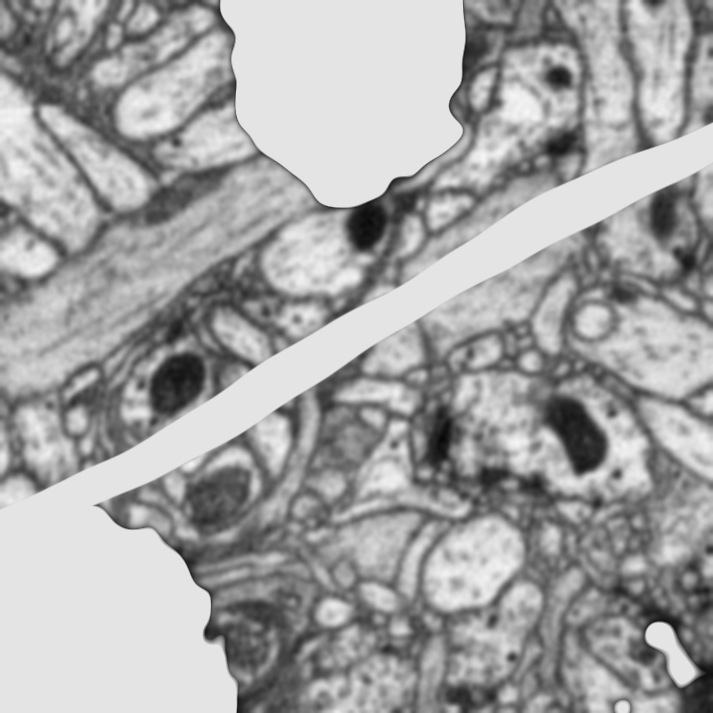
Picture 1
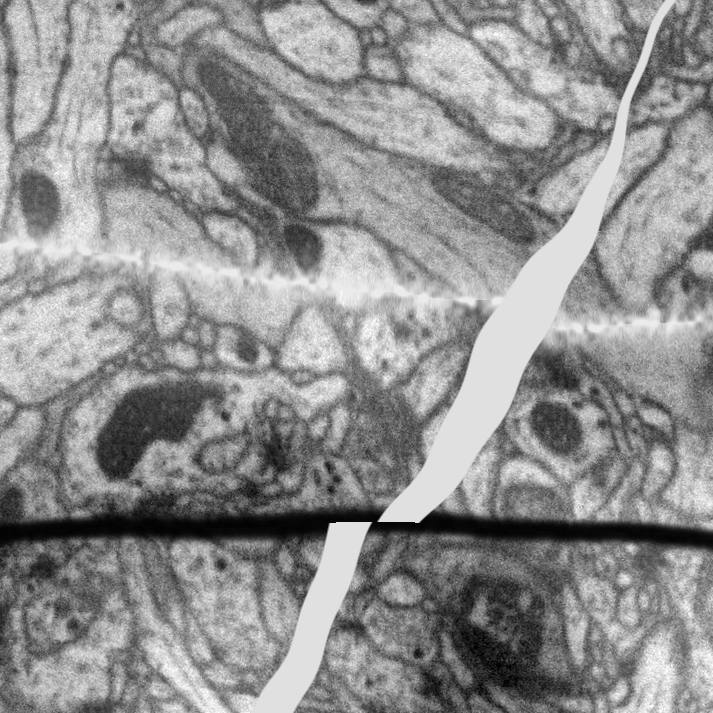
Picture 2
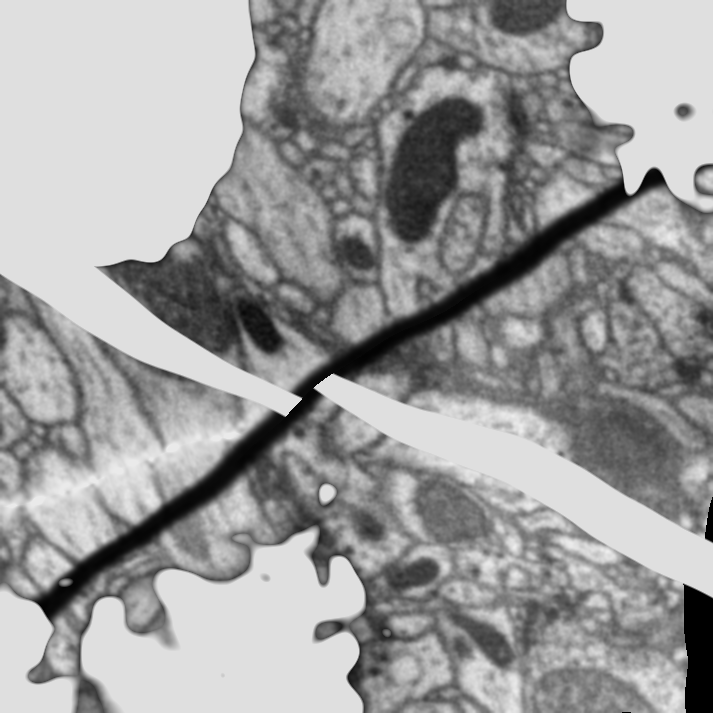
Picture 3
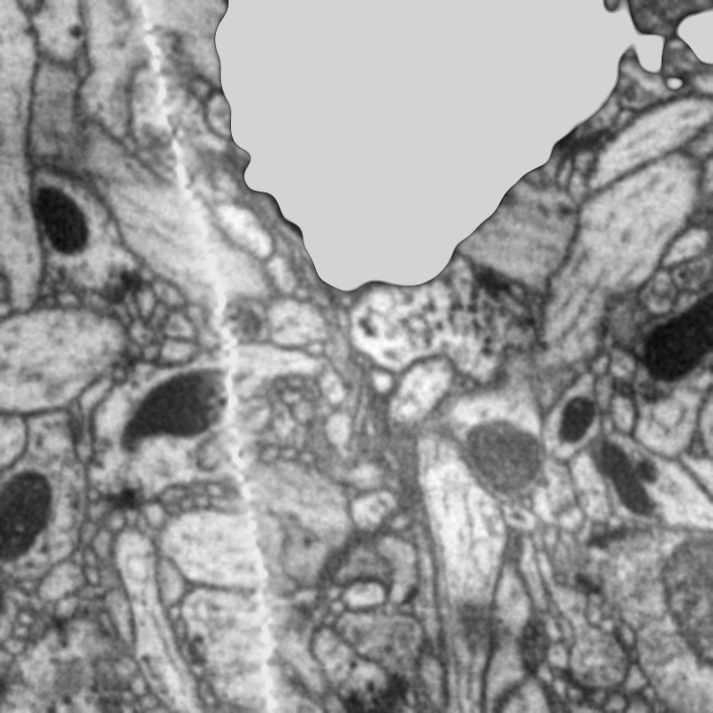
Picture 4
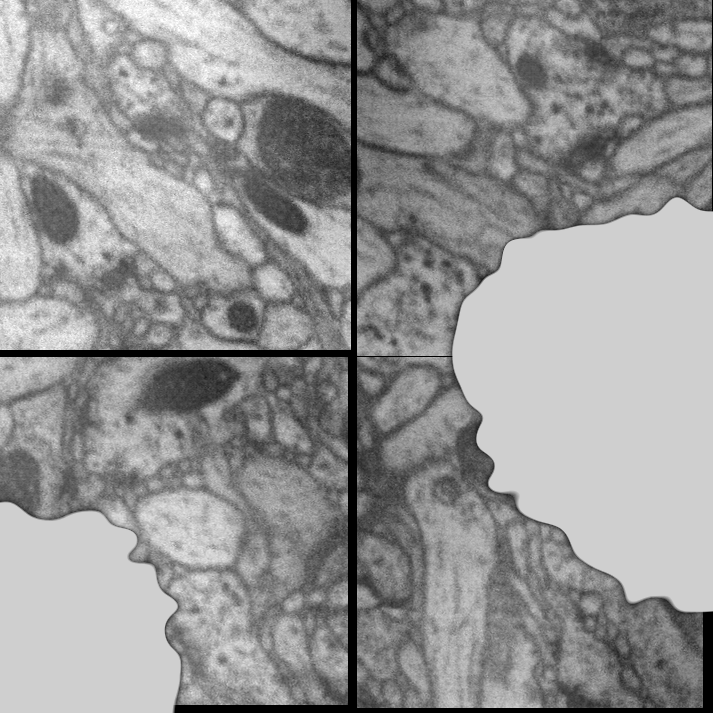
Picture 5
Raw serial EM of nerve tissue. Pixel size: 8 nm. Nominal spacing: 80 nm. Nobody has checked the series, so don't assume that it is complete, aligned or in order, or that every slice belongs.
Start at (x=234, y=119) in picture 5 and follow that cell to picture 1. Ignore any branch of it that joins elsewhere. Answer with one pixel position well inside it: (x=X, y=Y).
(x=478, y=89)

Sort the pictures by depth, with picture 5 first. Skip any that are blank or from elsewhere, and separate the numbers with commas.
5, 4, 3, 2, 1

